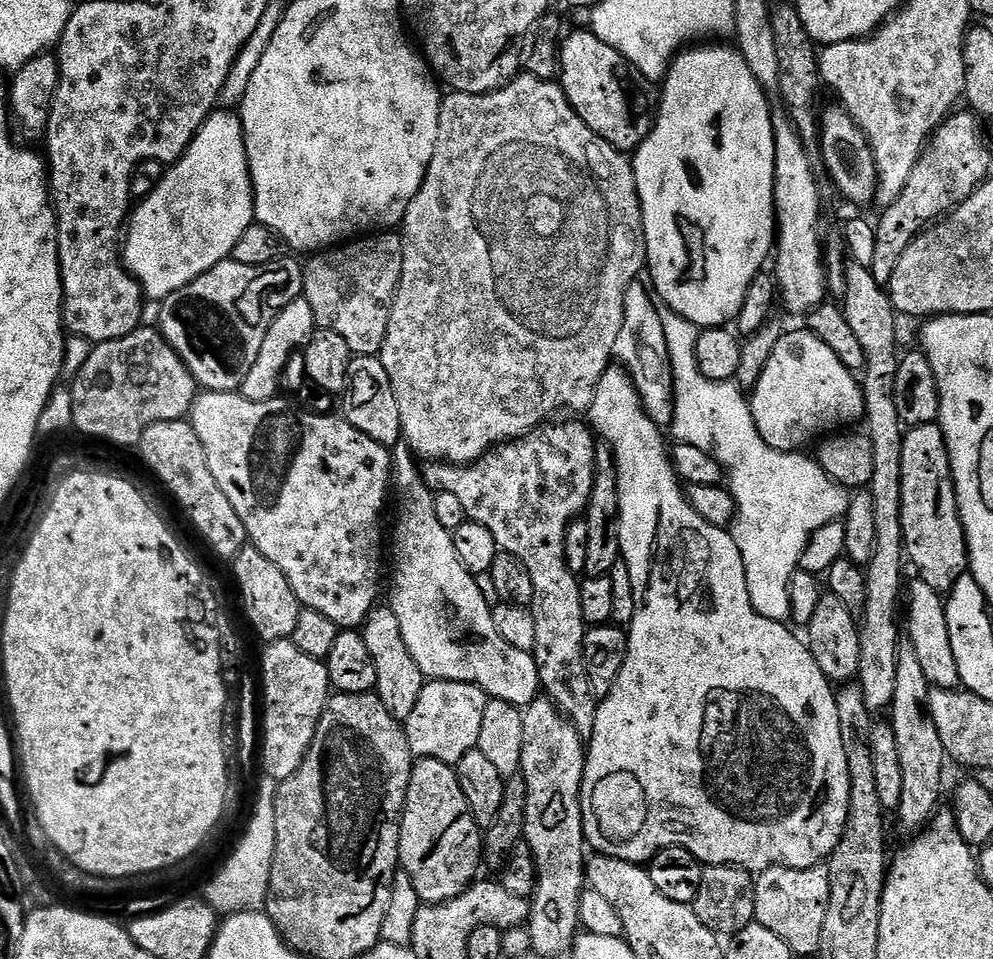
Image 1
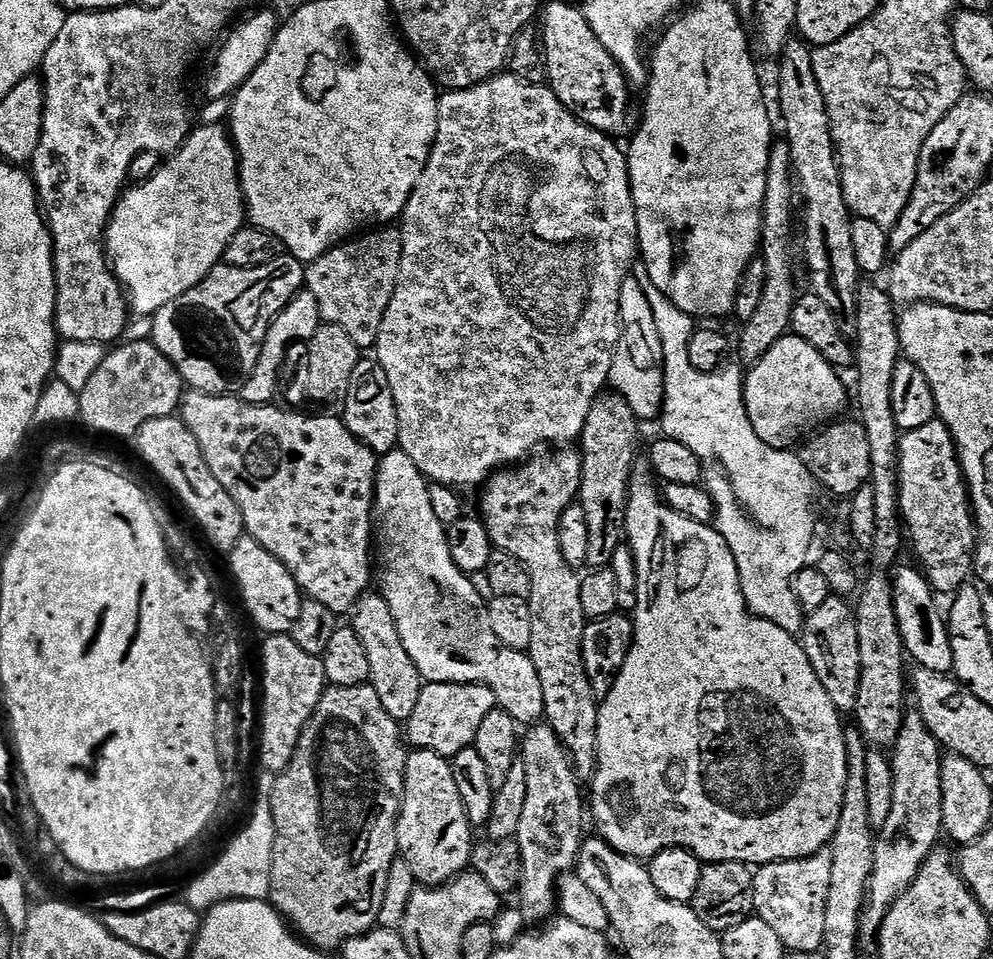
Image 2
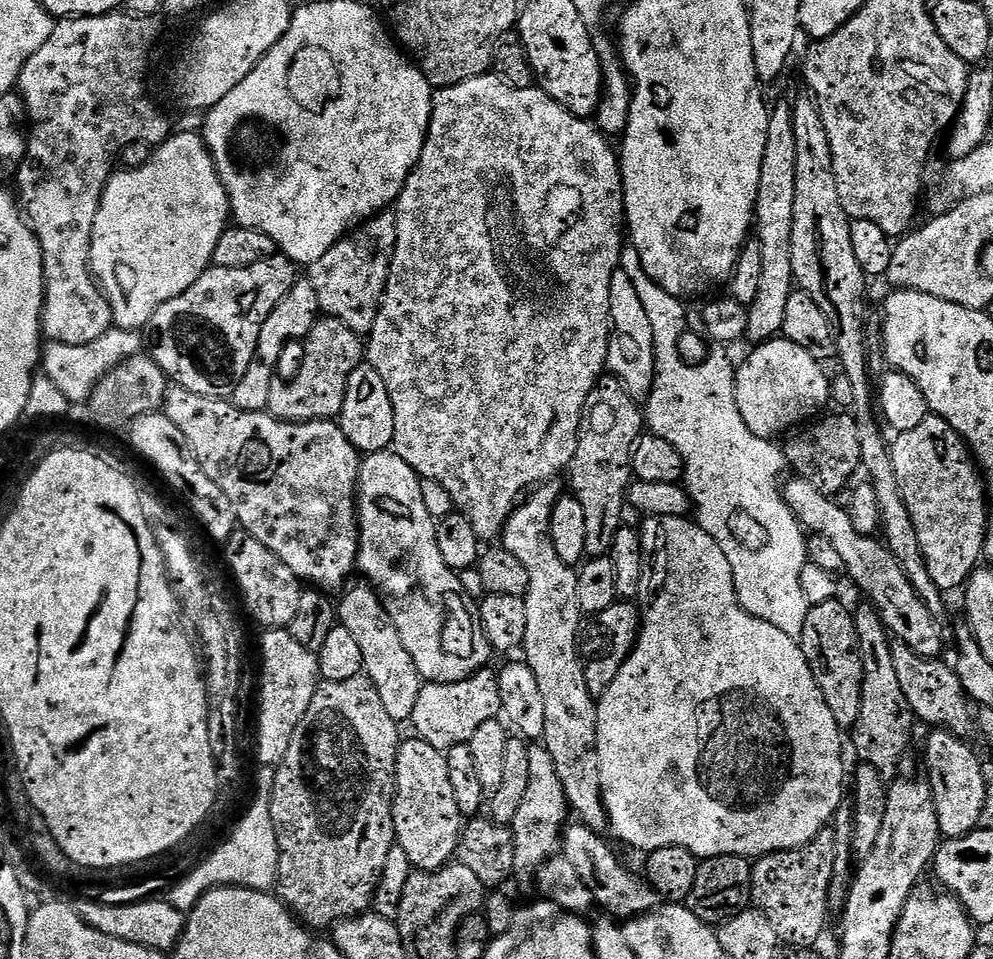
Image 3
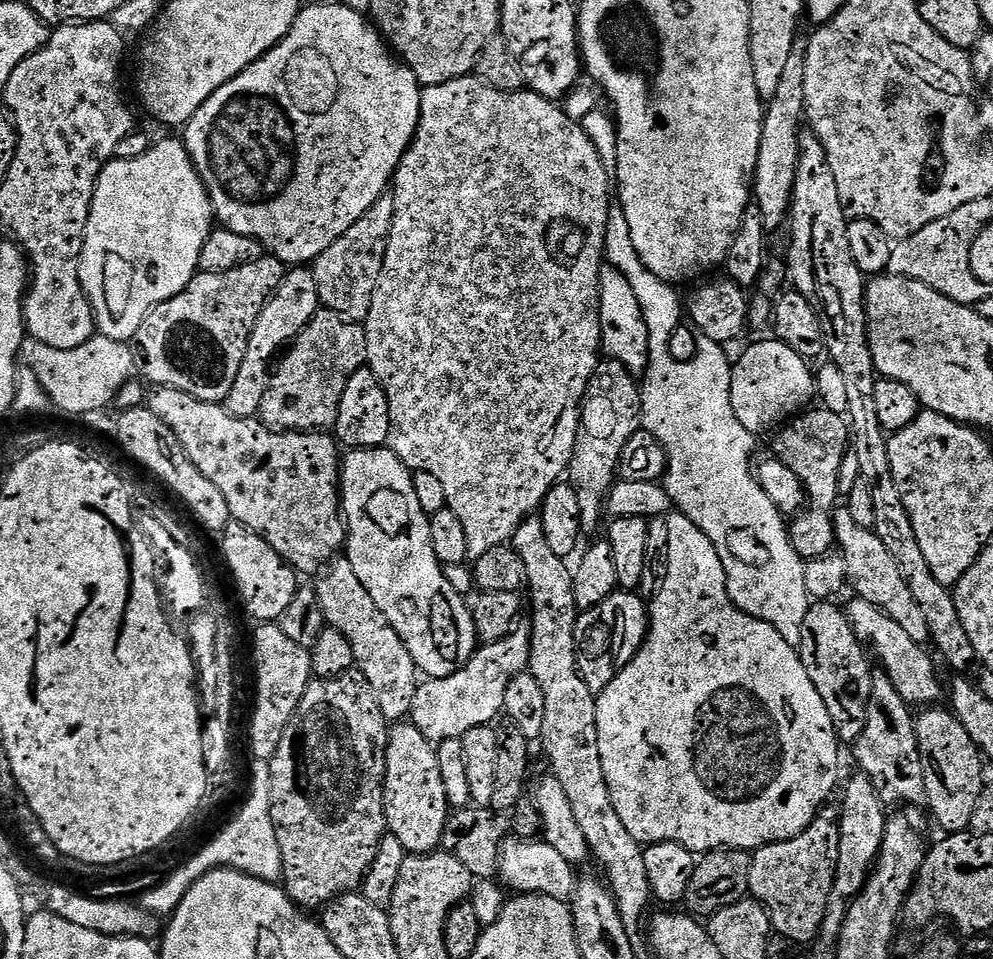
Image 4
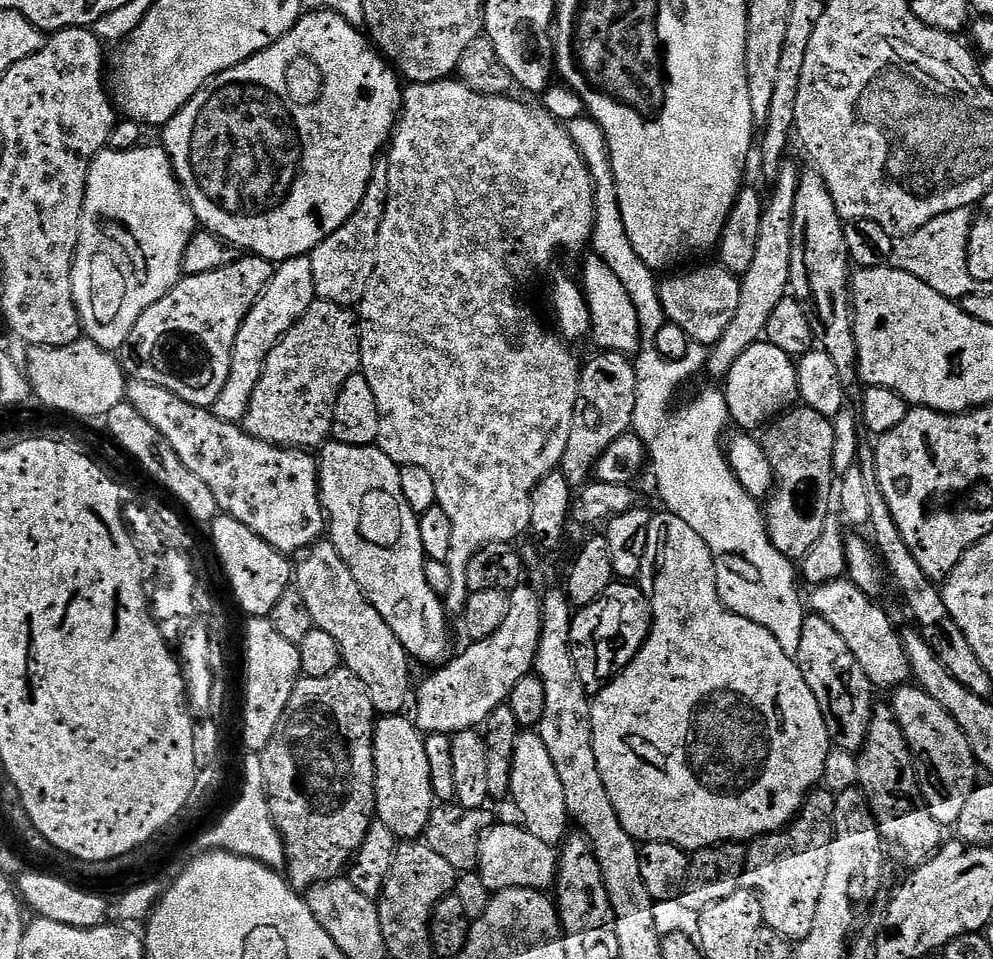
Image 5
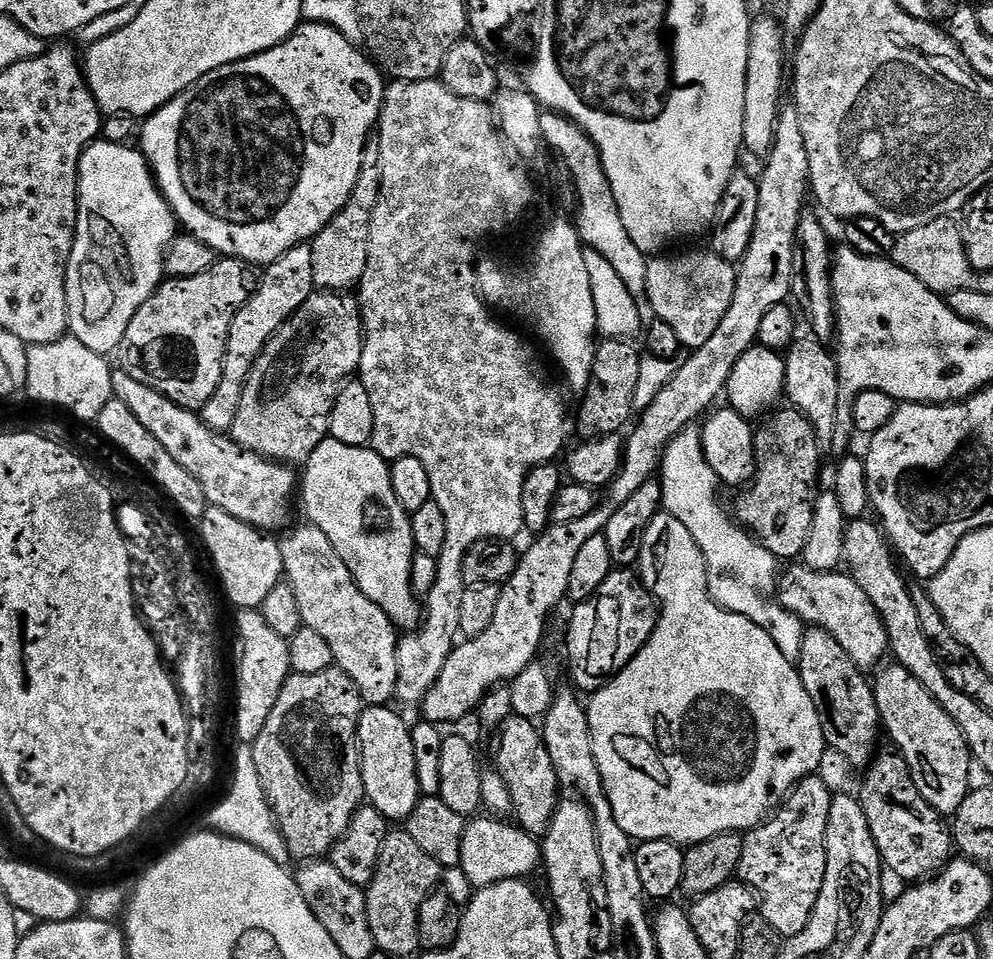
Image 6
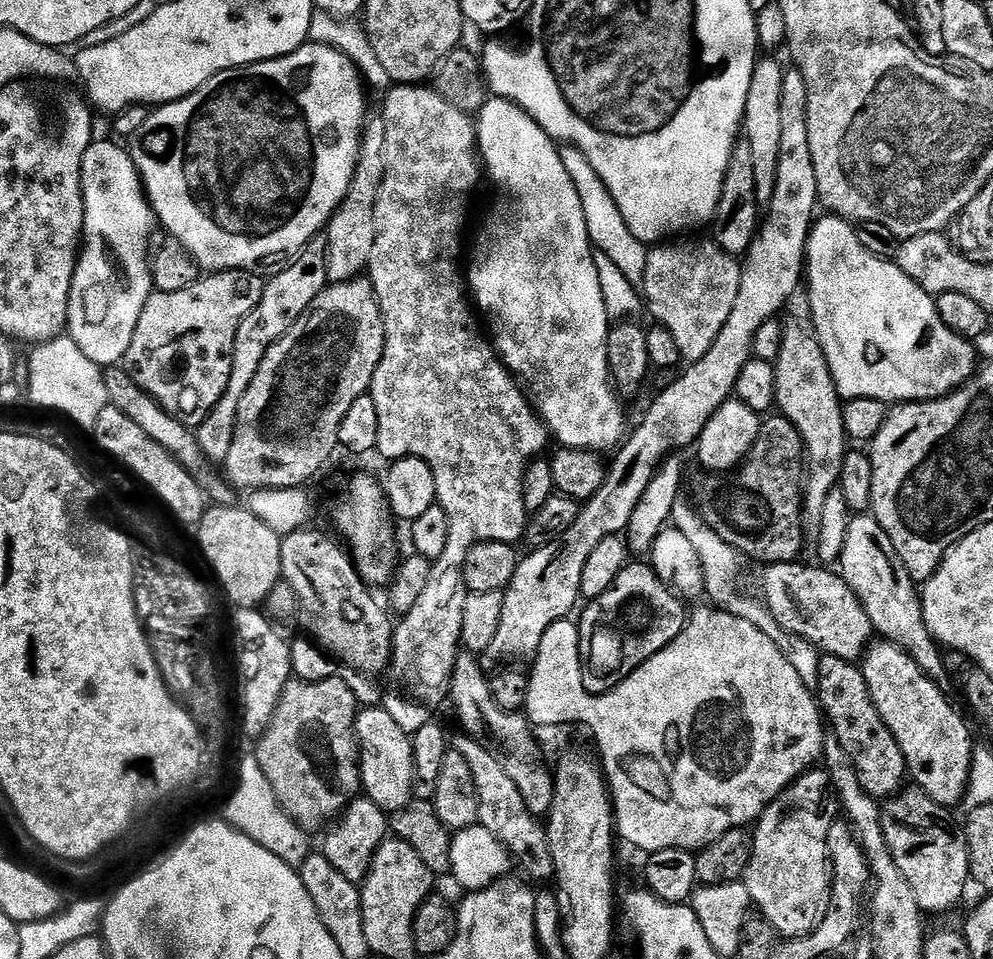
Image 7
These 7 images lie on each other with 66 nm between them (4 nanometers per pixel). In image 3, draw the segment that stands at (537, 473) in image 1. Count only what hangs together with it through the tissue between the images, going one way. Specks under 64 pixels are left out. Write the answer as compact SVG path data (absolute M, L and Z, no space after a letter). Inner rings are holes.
M541 484L531 495L516 504L504 524L502 547L514 554L514 558L526 566L526 574L530 574L528 593L522 597L522 607L526 614L522 660L538 682L538 694L542 694L542 703L546 709L543 748L553 759L568 799L568 807L575 819L600 834L604 832L603 828L609 827L609 822L598 770L597 701L590 690L586 690L584 668L580 665L582 615L578 604L578 572L575 567L558 558L551 541L551 512L562 495L562 489L557 484Z

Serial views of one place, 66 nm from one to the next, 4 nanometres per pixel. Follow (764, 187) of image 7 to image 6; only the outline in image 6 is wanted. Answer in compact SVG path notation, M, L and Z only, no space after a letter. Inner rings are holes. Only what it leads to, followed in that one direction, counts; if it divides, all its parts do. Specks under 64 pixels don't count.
M768 16L755 17L752 20L752 29L750 30L748 42L748 57L746 58L746 110L742 118L742 138L744 139L743 151L752 156L767 157L772 150L772 143L776 141L776 124L780 120L780 90L786 84L786 68L784 72L784 29L779 23L776 24Z

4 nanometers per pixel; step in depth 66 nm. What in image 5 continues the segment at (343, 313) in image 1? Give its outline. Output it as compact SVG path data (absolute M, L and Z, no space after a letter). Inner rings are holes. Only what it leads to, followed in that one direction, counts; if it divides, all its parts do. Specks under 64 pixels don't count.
M377 174L372 177L372 185L366 190L356 213L338 230L334 230L334 234L327 236L310 254L316 294L323 303L341 306L359 305L374 274L376 235L382 226L387 205L388 185L383 175Z

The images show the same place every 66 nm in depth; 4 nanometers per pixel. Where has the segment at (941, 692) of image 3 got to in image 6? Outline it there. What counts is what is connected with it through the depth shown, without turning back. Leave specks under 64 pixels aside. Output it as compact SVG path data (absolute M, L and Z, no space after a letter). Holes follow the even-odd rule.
M803 566L792 568L785 576L783 573L779 577L778 600L793 617L799 618L805 625L829 632L861 670L875 669L881 663L879 660L889 655L888 631L880 620L878 610L862 586L858 586L858 582L843 571L812 572Z

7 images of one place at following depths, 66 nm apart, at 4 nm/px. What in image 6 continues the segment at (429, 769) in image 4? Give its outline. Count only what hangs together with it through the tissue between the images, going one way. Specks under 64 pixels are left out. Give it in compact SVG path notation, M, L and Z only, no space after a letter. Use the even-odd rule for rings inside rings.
M368 706L361 711L360 725L356 731L360 742L360 769L364 775L367 803L379 810L385 821L404 822L412 815L422 795L410 724L390 709L388 706Z

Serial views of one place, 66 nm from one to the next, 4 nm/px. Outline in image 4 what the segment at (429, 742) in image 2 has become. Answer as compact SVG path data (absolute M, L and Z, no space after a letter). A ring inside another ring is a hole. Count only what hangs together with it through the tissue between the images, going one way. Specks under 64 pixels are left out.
M517 627L500 641L477 647L467 666L454 674L442 680L425 679L414 694L411 724L433 742L460 740L470 730L491 725L492 719L504 712L506 690L512 679L528 671L531 641L529 629Z

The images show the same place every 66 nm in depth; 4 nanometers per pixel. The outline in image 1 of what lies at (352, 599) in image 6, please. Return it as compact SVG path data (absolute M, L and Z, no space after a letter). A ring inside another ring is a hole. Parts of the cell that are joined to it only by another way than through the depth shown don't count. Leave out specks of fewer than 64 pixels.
M392 607L373 608L362 625L362 635L366 650L370 650L370 658L374 658L374 670L378 670L375 695L380 697L395 720L408 720L410 714L414 714L414 706L418 706L426 678L418 670L418 662L414 662L410 650L406 650L406 638L402 638L402 626L398 626L398 618Z

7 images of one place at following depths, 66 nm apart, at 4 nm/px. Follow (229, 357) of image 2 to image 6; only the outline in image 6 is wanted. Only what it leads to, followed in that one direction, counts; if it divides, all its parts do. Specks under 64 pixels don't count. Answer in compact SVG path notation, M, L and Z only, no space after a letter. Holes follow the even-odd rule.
M222 258L206 274L198 274L196 278L169 279L161 283L156 294L137 310L126 329L118 349L119 371L158 390L178 406L193 410L203 409L204 404L210 402L214 390L218 390L218 382L222 378L230 326L233 325L238 310L246 304L256 289L258 276L257 273L254 274L255 270L255 265L242 260Z

